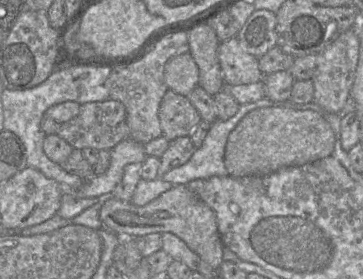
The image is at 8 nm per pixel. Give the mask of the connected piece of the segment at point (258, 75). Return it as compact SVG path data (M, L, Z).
M237 37L220 42L218 59L225 84L245 85L263 80L259 58L248 53Z

